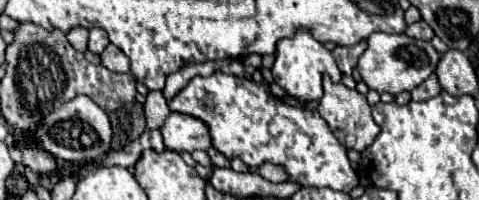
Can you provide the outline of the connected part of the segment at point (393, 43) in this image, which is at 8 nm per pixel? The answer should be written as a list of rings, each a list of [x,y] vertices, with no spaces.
[[[373,33],[367,39],[369,47],[359,57],[359,73],[361,79],[367,83],[369,89],[375,89],[379,93],[391,93],[397,95],[401,91],[411,91],[417,85],[421,85],[437,67],[439,53],[433,49],[429,41],[411,39],[403,33],[391,35],[391,33]]]

